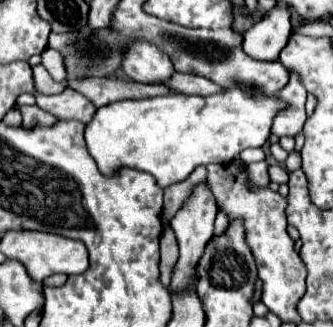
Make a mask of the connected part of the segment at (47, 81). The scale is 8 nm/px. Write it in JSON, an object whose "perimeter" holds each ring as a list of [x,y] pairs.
{"perimeter":[[[36,65],[36,67],[32,67],[32,69],[34,69],[34,85],[36,85],[36,91],[38,91],[38,93],[54,95],[54,93],[60,93],[60,91],[66,89],[64,83],[52,81],[52,77],[48,75],[48,71],[46,71],[42,65]]]}

